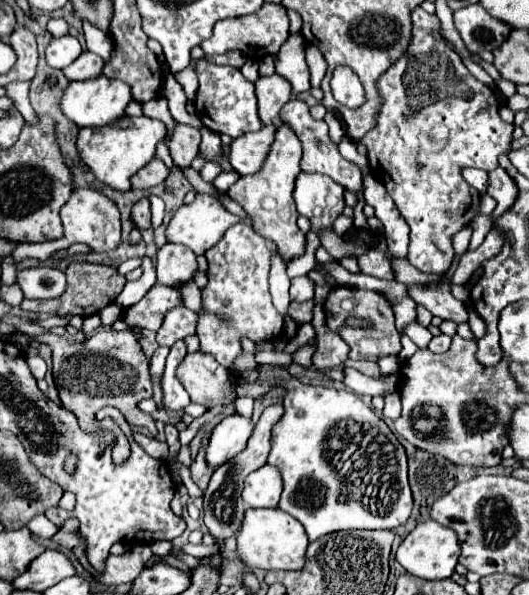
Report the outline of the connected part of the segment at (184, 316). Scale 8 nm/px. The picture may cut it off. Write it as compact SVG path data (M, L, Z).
M178 307L168 311L170 315L166 315L162 327L156 333L156 341L158 345L170 347L172 343L176 343L178 339L184 339L189 335L196 335L197 314L186 307Z

